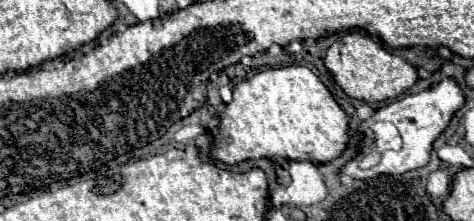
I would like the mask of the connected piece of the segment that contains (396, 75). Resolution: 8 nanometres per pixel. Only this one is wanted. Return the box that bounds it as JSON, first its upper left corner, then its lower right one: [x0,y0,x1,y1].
[326,31,418,103]

